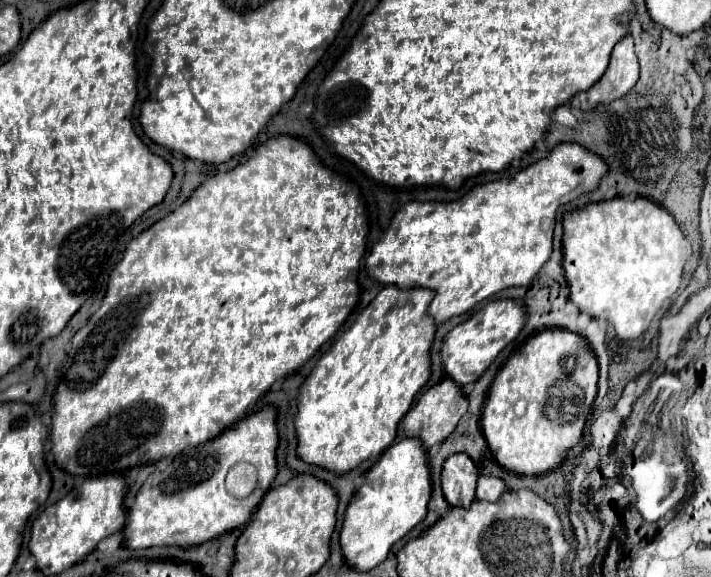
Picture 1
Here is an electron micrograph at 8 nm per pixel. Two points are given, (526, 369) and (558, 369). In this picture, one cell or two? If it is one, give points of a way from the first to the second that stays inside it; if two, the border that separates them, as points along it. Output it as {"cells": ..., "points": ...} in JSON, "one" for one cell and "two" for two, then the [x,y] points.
{"cells":"one","points":[[555,371]]}

